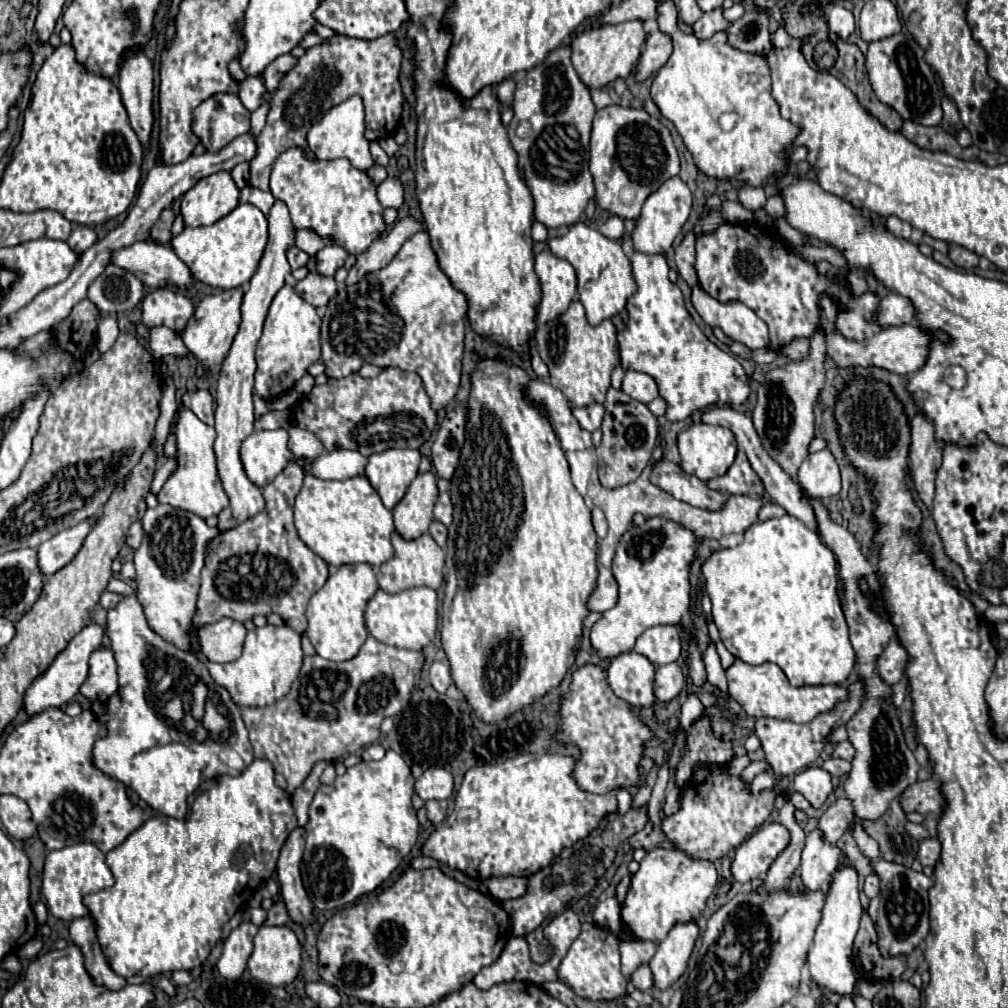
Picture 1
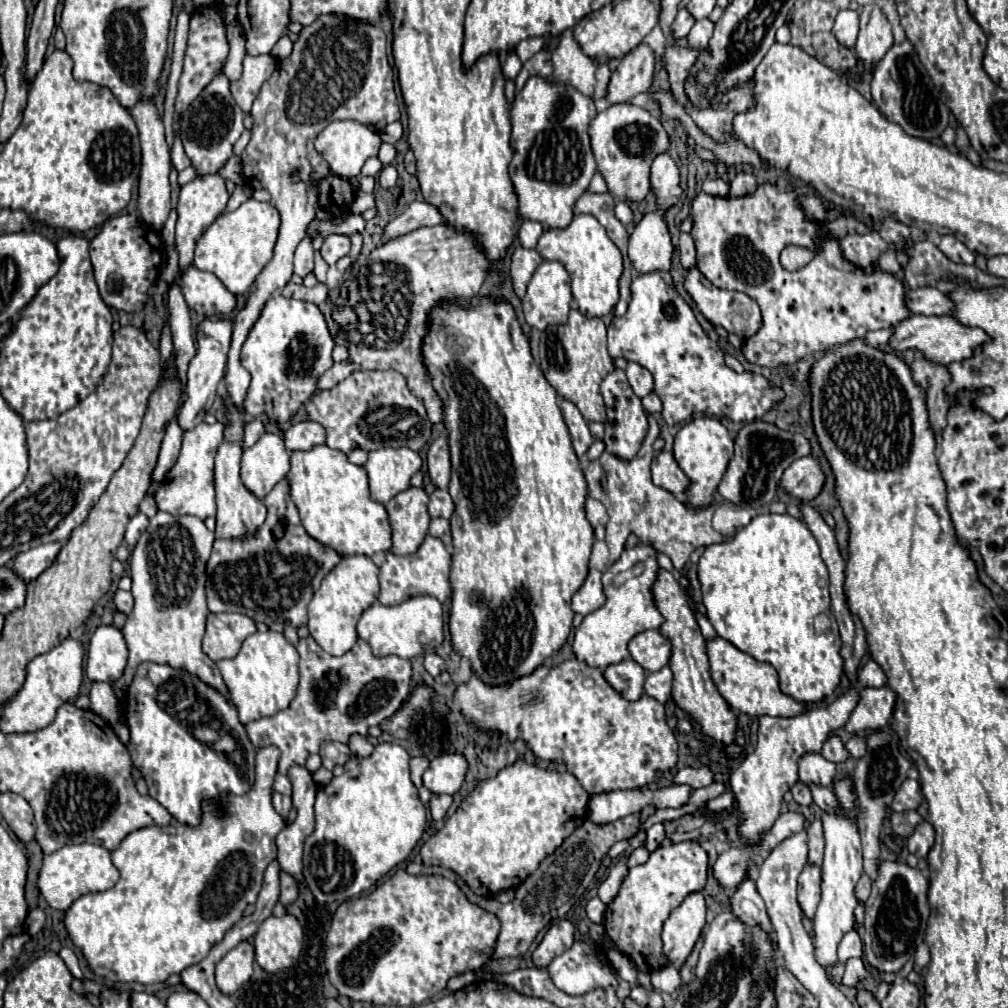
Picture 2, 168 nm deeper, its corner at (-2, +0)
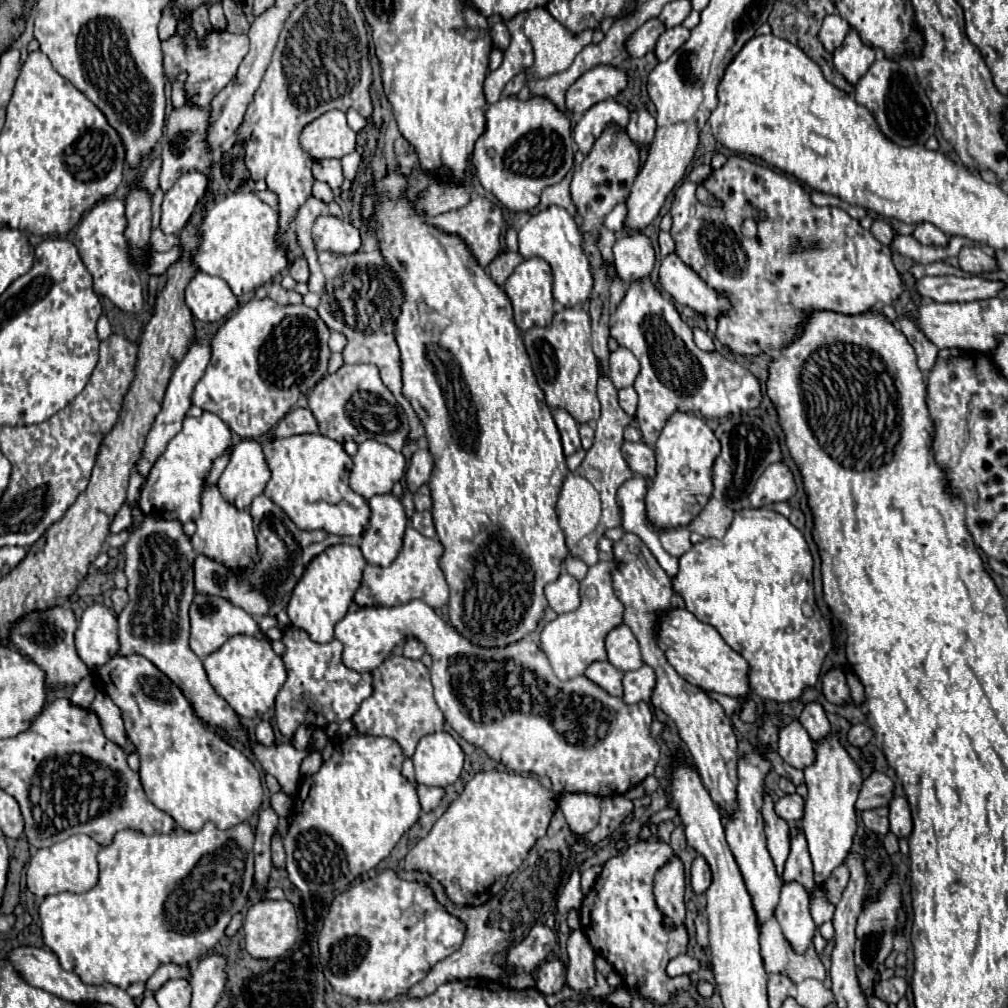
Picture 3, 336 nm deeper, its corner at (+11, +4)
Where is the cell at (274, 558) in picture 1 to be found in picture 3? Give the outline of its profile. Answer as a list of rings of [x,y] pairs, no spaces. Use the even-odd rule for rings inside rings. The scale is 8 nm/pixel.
[[[265,494],[255,500],[255,536],[261,560],[247,570],[231,572],[223,564],[217,564],[205,556],[195,560],[195,590],[199,594],[223,596],[235,606],[243,608],[251,616],[275,616],[279,610],[285,610],[293,592],[293,586],[303,576],[305,566],[321,554],[325,548],[343,542],[337,534],[327,534],[325,530],[299,530],[287,514],[273,504]]]

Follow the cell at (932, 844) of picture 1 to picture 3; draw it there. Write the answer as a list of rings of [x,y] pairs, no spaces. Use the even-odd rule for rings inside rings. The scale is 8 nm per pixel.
[[[895,796],[889,802],[889,826],[895,836],[909,836],[913,830],[911,810],[905,796]]]

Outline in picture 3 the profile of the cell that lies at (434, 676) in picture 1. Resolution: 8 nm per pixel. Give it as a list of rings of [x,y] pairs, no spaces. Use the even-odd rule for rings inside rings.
[[[411,636],[405,638],[405,642],[403,642],[403,656],[419,660],[423,656],[423,652],[425,652],[425,646],[417,638],[411,638]]]

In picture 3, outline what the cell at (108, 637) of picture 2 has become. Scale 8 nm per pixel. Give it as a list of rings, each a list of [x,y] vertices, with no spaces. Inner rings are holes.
[[[91,604],[79,620],[75,646],[91,670],[107,664],[119,650],[117,614],[105,604]]]

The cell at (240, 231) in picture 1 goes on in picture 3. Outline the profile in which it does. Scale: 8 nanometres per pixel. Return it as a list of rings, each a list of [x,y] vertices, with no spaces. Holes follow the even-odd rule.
[[[235,192],[231,196],[215,200],[211,206],[207,206],[205,220],[201,224],[201,236],[203,236],[203,242],[197,248],[195,266],[209,276],[223,278],[235,296],[247,294],[247,292],[271,282],[275,276],[279,276],[287,268],[287,248],[283,244],[279,244],[279,212],[273,210],[269,204],[265,204],[251,192],[247,192],[247,194]]]

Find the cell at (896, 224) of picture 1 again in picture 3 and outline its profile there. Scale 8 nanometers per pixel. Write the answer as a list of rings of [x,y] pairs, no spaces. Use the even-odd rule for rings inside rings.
[[[875,220],[873,226],[871,226],[871,232],[873,232],[873,236],[875,236],[881,244],[891,244],[891,240],[893,240],[893,236],[895,236],[895,232],[891,230],[891,226],[889,226],[887,222],[883,222],[883,220]]]

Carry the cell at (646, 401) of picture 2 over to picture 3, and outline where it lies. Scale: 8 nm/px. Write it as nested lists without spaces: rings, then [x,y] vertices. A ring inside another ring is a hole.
[[[629,386],[629,388],[619,390],[617,398],[619,398],[619,406],[633,418],[635,416],[635,410],[637,410],[637,392]]]

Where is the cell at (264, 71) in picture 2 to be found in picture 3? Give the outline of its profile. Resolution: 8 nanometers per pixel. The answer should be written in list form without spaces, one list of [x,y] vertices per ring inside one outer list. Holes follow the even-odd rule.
[[[195,30],[187,32],[185,36],[181,36],[181,34],[175,32],[171,38],[167,38],[163,42],[165,76],[171,82],[175,82],[175,78],[185,72],[187,80],[183,84],[183,90],[185,90],[187,102],[195,104],[199,108],[207,108],[211,104],[211,100],[231,82],[231,78],[235,78],[241,60],[249,52],[249,38],[247,36],[231,34],[227,30],[221,30],[221,32],[207,34],[207,38],[203,40],[203,46],[199,44]]]

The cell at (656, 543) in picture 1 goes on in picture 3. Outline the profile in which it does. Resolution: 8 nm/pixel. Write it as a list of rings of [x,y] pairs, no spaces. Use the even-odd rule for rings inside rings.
[[[601,560],[589,568],[585,580],[581,580],[581,606],[573,612],[559,614],[553,622],[541,630],[541,648],[547,654],[551,668],[559,680],[571,680],[581,676],[591,662],[605,660],[605,636],[609,630],[623,622],[623,604],[613,594],[611,586],[611,560]]]

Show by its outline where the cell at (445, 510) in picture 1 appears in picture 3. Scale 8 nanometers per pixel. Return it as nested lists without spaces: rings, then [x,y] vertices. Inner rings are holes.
[[[423,484],[415,494],[415,510],[431,510],[431,492],[427,484]]]

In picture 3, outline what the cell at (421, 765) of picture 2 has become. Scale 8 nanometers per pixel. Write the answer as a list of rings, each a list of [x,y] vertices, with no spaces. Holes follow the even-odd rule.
[[[387,656],[385,662],[373,672],[373,694],[361,702],[351,722],[359,734],[387,736],[399,742],[405,756],[413,756],[417,742],[433,732],[443,730],[445,718],[433,698],[429,670],[421,660],[405,656]]]

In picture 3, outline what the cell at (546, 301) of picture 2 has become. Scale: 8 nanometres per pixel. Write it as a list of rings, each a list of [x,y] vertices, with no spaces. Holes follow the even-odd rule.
[[[529,258],[523,260],[513,274],[507,278],[507,282],[503,284],[507,296],[513,302],[513,310],[515,310],[515,322],[517,326],[525,332],[533,326],[549,326],[551,318],[553,318],[553,294],[551,294],[551,268],[545,260],[541,258]]]

